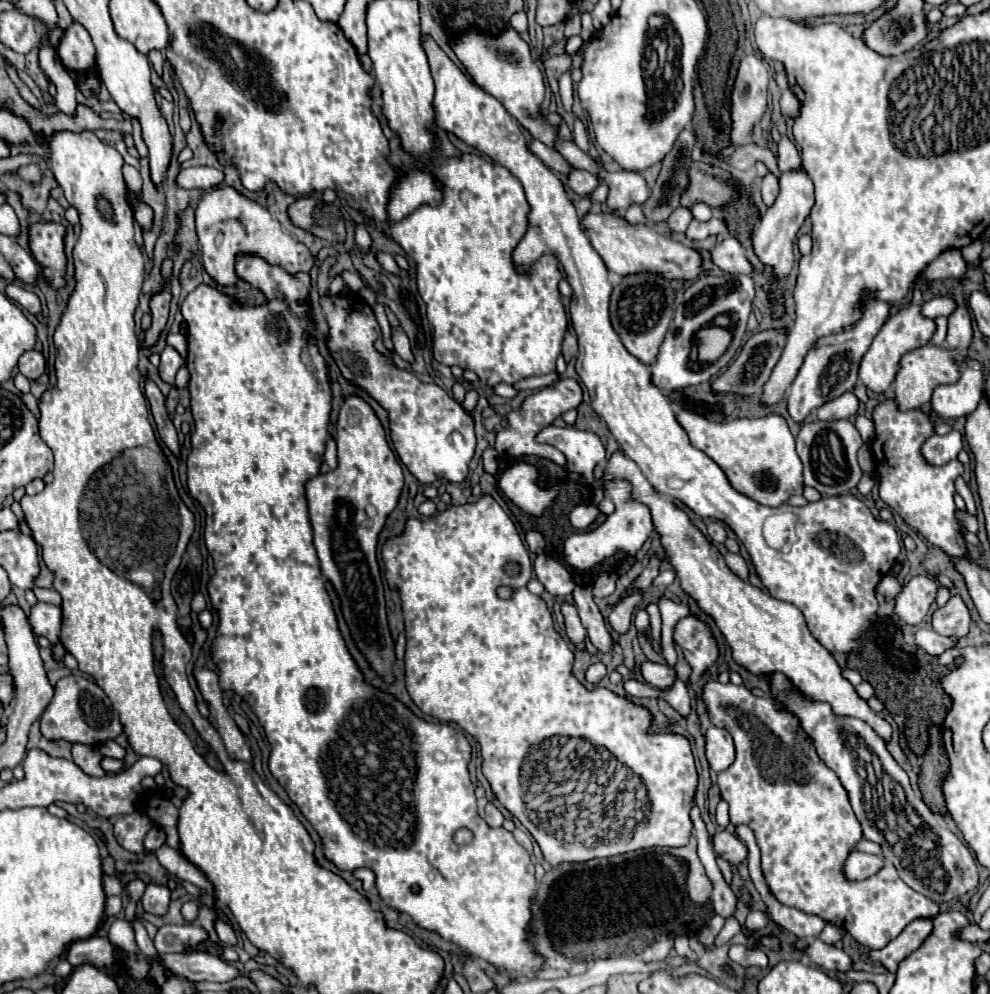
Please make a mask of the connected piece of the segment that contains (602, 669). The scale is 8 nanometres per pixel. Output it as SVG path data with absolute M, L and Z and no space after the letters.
M594 662L588 670L586 670L586 680L590 684L600 684L602 678L606 676L606 666L602 662Z

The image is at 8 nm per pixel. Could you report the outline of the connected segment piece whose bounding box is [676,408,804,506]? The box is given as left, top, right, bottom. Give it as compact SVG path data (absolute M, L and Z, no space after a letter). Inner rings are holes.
M680 408L676 422L686 430L690 444L712 458L740 494L764 506L780 506L790 496L802 494L802 462L796 454L794 436L780 414L714 422L690 408Z

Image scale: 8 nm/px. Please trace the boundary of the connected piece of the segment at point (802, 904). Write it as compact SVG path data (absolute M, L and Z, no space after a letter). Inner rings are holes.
M706 682L702 688L702 700L706 704L710 722L714 726L726 728L732 734L736 746L736 760L732 766L718 772L720 796L730 804L730 824L746 824L752 828L762 852L762 872L766 884L782 904L816 914L822 920L844 928L854 940L872 950L884 948L910 922L918 918L934 918L940 912L940 906L934 900L914 892L908 884L904 884L890 864L870 880L848 882L842 876L842 860L846 860L850 848L860 842L862 828L850 808L846 790L842 788L838 776L834 776L834 772L830 772L830 768L826 768L818 756L814 756L814 746L810 744L810 738L798 728L796 716L780 710L774 698L756 698L746 686L734 686L730 682Z

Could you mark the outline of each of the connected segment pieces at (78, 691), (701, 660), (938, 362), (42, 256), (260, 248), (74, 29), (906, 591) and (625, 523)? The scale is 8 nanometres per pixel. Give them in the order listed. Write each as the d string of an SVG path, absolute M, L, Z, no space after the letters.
M64 676L56 682L54 688L56 696L52 698L52 704L46 708L40 720L40 732L44 738L50 740L66 740L66 742L80 742L88 746L98 746L106 740L114 740L118 734L122 734L122 724L118 720L118 714L114 712L108 696L98 688L94 682L86 680L84 676Z
M694 616L682 618L674 628L674 640L682 648L692 672L704 672L718 658L718 648L704 622Z
M920 346L916 350L910 350L900 364L900 370L896 374L894 380L894 388L896 388L896 400L898 406L902 410L910 410L910 408L922 408L924 404L928 404L932 400L932 392L936 386L940 384L950 384L954 380L958 380L958 376L962 374L964 368L964 356L958 350L950 350L950 348L940 348L940 346Z
M40 222L30 228L30 250L34 260L44 268L44 276L54 288L64 286L64 226Z
M234 188L210 190L200 198L196 206L196 232L200 238L204 270L222 288L238 282L234 270L238 256L258 256L272 266L284 268L288 274L309 272L314 265L310 250L302 242L286 236L278 220L274 220L266 208L244 198Z
M72 20L72 24L62 32L56 54L66 70L84 76L84 82L76 84L76 88L84 96L98 96L100 76L96 72L96 52L94 52L92 38L82 24Z
M914 576L896 596L894 612L896 616L910 624L916 626L922 622L922 618L928 614L930 604L936 600L936 584L928 576Z
M602 488L604 492L610 494L610 498L616 504L616 512L606 518L604 524L600 524L592 532L574 532L568 536L564 542L564 558L568 554L568 564L576 570L588 570L604 562L608 556L614 556L616 552L626 552L626 554L636 554L642 544L648 540L652 534L652 524L650 524L650 512L642 508L642 504L630 504L626 500L626 488Z

